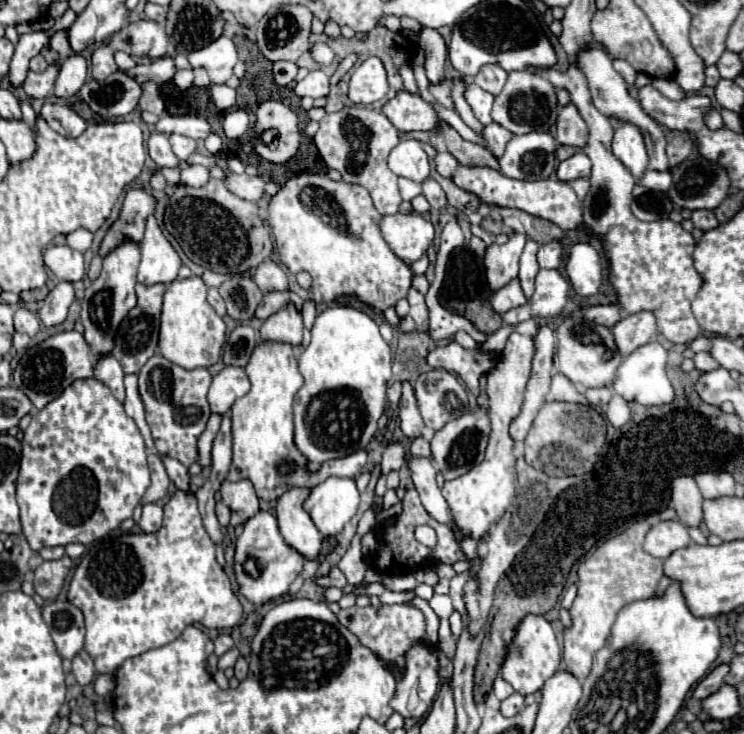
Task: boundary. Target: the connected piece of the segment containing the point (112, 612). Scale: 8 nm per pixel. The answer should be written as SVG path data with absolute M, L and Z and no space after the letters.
M176 491L176 495L164 505L164 523L156 533L122 533L90 545L70 581L68 601L84 613L84 649L94 659L96 671L110 675L116 673L128 657L168 645L192 623L202 623L208 629L232 629L242 619L242 605L232 591L230 579L216 561L214 543L210 543L202 525L196 497L184 491Z

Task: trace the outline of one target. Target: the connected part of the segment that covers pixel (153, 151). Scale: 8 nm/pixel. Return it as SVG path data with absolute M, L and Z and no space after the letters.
M152 133L150 139L148 139L148 151L150 151L150 157L156 161L158 167L178 167L180 165L180 159L172 153L170 149L170 143L168 143L168 137L162 135L162 133Z

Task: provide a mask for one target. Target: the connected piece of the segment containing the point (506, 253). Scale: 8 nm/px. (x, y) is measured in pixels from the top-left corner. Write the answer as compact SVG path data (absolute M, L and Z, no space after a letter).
M516 233L504 245L492 243L484 255L486 279L492 291L498 291L518 275L518 261L526 243L524 233Z

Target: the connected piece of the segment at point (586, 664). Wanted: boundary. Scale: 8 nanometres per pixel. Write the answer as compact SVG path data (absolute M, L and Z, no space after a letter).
M642 519L624 533L596 547L578 569L578 597L570 609L572 627L564 631L564 661L570 673L584 681L592 669L592 657L606 645L618 611L638 599L650 599L662 579L662 559L650 557L644 549L644 537L650 525Z

